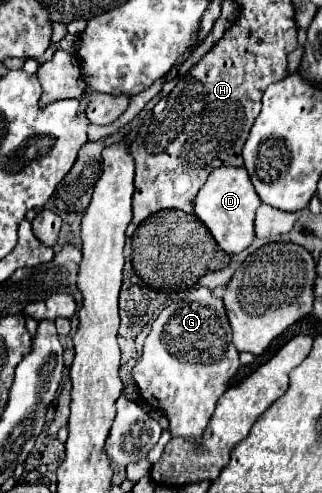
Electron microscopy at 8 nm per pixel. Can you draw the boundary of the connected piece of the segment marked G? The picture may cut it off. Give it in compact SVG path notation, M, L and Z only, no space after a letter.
M195 287L183 299L167 305L153 323L151 333L145 339L143 355L133 367L133 383L139 395L153 407L167 415L171 437L181 437L185 441L201 441L203 431L215 411L217 399L229 389L233 375L239 369L239 353L231 343L231 327L223 309L223 301L213 297L209 289Z

